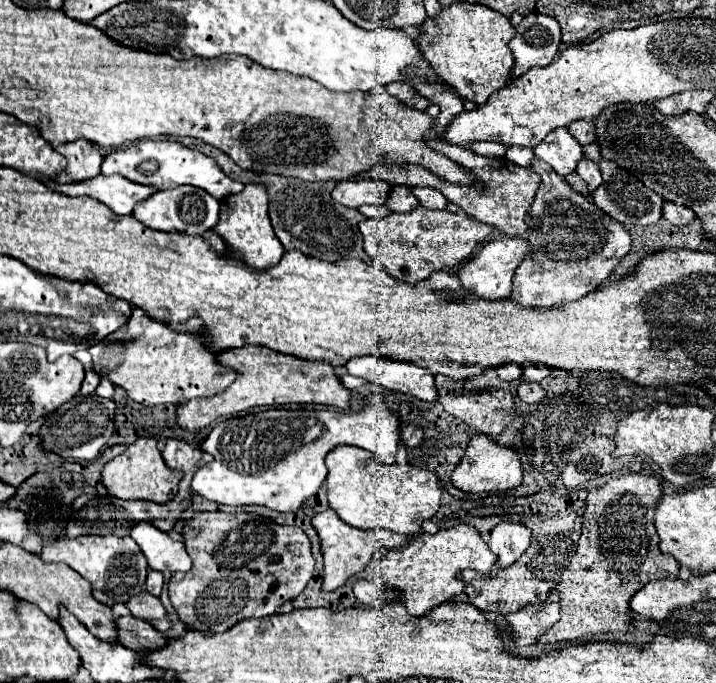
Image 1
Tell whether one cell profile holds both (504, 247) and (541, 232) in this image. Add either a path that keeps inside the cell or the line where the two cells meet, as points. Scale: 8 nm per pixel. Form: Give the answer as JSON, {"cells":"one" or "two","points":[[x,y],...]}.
{"cells":"two","points":[[509,299],[513,290],[515,271],[532,251],[532,247],[526,237]]}

